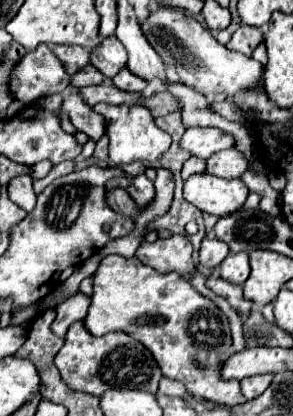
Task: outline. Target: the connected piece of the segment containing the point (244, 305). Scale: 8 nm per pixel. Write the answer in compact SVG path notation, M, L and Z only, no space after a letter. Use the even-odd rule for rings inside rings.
M212 277L206 281L206 285L208 285L216 295L228 299L228 303L232 305L232 309L236 309L238 313L244 311L244 317L250 313L252 303L250 303L250 299L244 299L240 285L232 285L232 283L224 281L224 279L212 279Z

